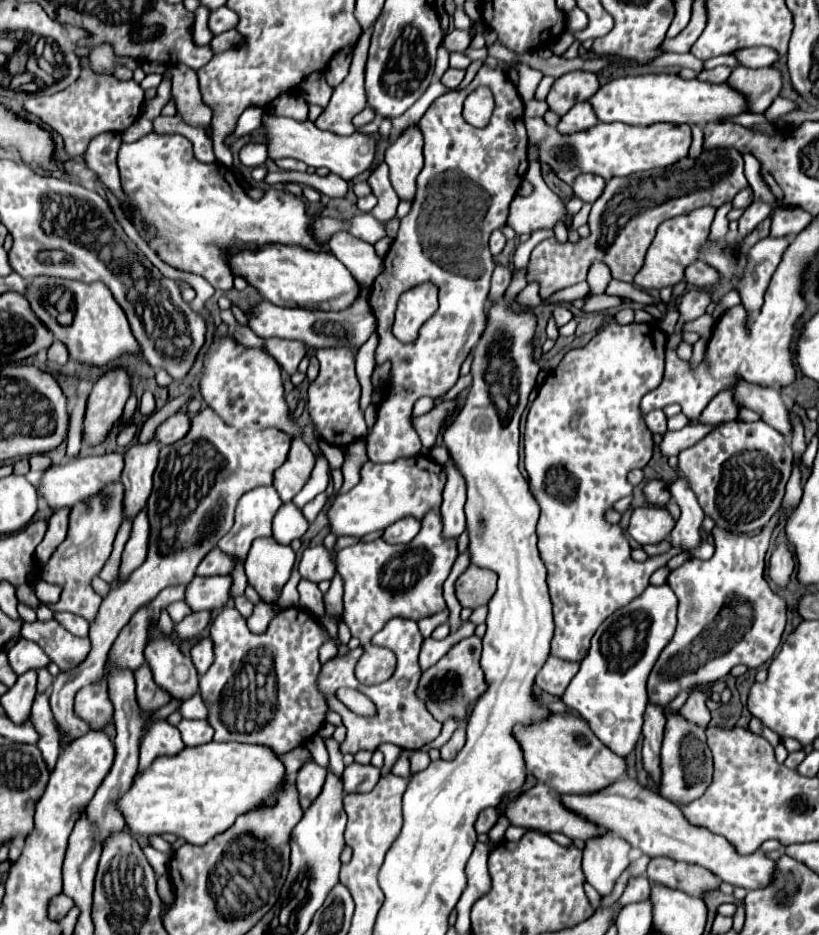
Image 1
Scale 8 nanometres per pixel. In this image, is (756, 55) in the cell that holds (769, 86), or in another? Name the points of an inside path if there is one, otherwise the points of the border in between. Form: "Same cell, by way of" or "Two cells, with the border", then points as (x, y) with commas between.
Two cells, with the border (739, 65), (743, 65), (747, 68), (754, 69), (774, 65)

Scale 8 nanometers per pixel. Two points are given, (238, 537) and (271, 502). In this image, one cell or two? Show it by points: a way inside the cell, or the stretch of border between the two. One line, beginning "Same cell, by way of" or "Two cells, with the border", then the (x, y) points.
Same cell, by way of (255, 522)

